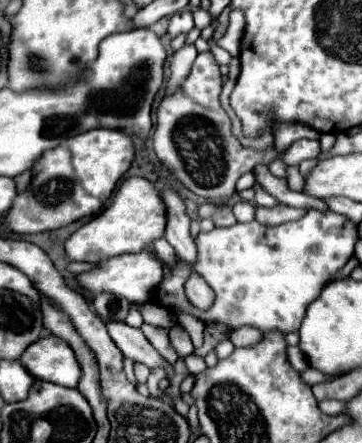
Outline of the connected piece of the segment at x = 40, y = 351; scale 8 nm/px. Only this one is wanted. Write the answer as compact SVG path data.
M47 335L31 343L19 357L21 365L35 377L63 387L75 387L81 369L73 357L73 349L55 335Z

